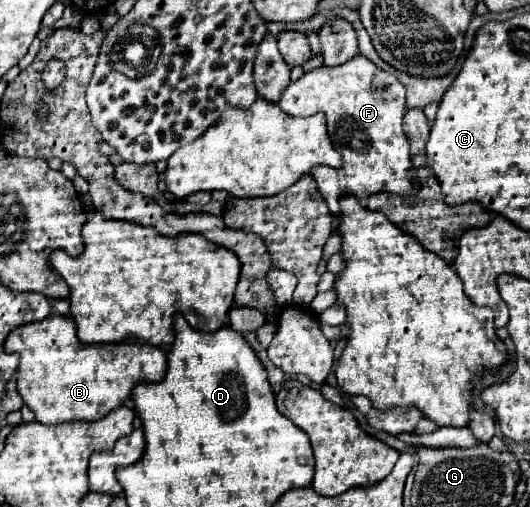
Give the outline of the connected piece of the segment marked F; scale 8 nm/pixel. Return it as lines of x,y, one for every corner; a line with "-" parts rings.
357,54
339,66
319,66
305,72
283,90
279,106
291,116
307,117
315,112
327,116
329,136
343,156
343,166
313,168
311,176
333,216
339,214
339,194
355,194
357,198
363,198
375,192
403,196
417,192
417,174
411,164
409,142
401,128
407,110
405,86
397,76
377,68
363,54

